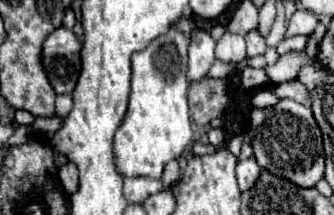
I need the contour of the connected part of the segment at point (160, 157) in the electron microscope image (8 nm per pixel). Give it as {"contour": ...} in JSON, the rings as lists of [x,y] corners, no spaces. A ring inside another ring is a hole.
{"contour":[[[171,28],[167,34],[155,38],[145,50],[133,54],[133,76],[131,76],[131,96],[129,96],[129,106],[125,112],[125,118],[121,126],[115,132],[113,140],[113,156],[115,156],[115,166],[123,178],[135,178],[135,176],[149,176],[159,180],[163,174],[163,166],[169,160],[177,160],[185,148],[193,144],[193,130],[191,130],[191,116],[189,116],[189,106],[187,106],[187,46],[189,46],[189,36],[183,32]]]}

